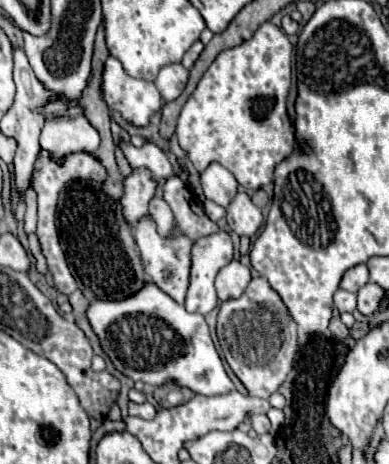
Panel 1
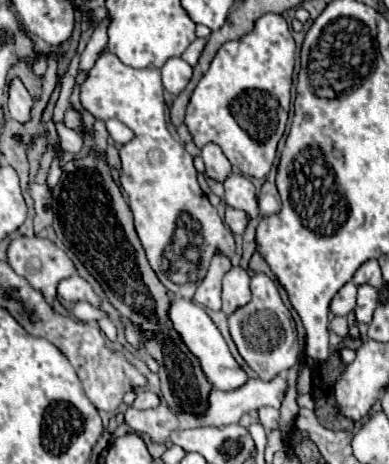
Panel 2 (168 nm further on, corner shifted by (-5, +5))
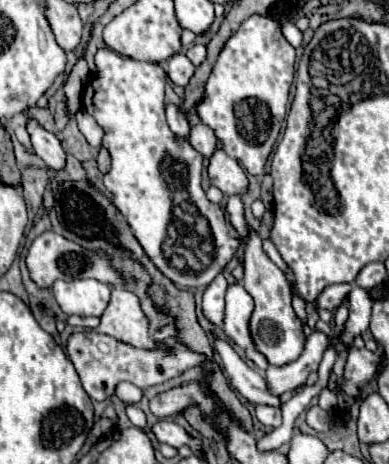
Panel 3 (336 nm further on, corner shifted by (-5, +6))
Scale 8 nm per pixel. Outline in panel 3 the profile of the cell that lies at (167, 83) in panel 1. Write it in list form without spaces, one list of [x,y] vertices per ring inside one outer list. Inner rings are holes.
[[[176,54],[168,60],[166,64],[166,72],[168,72],[168,78],[172,80],[172,84],[176,86],[186,86],[194,74],[194,66],[192,62],[186,58],[186,54]]]

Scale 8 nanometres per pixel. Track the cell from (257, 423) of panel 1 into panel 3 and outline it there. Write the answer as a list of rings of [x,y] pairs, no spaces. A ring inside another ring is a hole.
[[[256,406],[256,418],[268,428],[282,424],[282,414],[280,414],[280,408],[276,406]]]

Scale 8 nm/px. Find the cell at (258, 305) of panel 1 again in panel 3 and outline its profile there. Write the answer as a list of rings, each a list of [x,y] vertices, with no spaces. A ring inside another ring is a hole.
[[[250,232],[250,240],[244,252],[244,288],[254,298],[256,308],[250,318],[250,336],[256,350],[272,366],[284,366],[294,362],[304,350],[304,332],[298,316],[290,304],[290,286],[284,272],[262,252],[262,240],[256,232]]]

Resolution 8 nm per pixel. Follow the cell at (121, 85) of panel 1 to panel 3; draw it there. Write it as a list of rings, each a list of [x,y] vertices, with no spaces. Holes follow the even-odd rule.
[[[100,48],[96,52],[94,62],[96,62],[96,68],[90,74],[90,80],[84,88],[82,104],[84,104],[84,110],[90,116],[94,116],[96,122],[106,132],[102,146],[110,150],[112,168],[104,176],[104,186],[112,194],[114,206],[120,210],[120,214],[124,214],[134,236],[142,244],[144,252],[166,278],[170,278],[174,284],[184,286],[188,290],[208,286],[216,278],[216,274],[220,274],[222,268],[234,258],[242,242],[230,236],[224,210],[218,204],[212,204],[200,186],[200,172],[202,172],[204,158],[198,152],[194,152],[194,148],[186,140],[178,140],[166,124],[166,116],[164,116],[166,72],[162,70],[160,64],[136,62],[108,48]],[[166,160],[186,164],[186,186],[184,186],[184,194],[180,196],[174,194],[168,186],[170,182],[168,182],[168,176],[164,174]]]

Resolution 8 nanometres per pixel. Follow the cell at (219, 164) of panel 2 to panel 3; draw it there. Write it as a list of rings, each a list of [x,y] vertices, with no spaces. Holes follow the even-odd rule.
[[[196,124],[190,130],[190,144],[194,150],[198,150],[204,158],[210,158],[216,150],[216,136],[210,128],[206,128],[204,124]]]

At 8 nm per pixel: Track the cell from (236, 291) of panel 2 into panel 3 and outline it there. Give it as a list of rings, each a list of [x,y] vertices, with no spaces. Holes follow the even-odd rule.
[[[234,282],[226,290],[226,314],[224,314],[224,332],[230,340],[234,340],[238,346],[242,346],[250,360],[262,370],[266,370],[266,358],[256,352],[250,332],[248,332],[248,320],[254,310],[254,300],[246,292],[246,288],[240,282]]]

